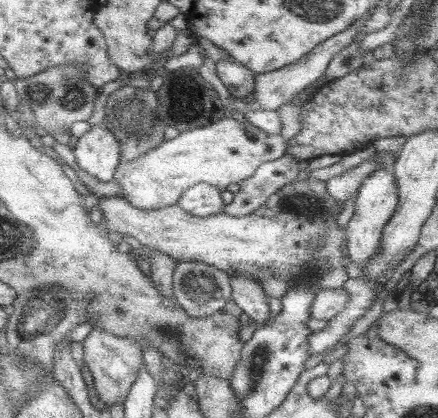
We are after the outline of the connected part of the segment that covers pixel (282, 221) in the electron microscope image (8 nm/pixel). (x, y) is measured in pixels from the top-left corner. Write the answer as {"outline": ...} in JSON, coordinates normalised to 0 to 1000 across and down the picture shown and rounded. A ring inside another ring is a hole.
{"outline":[[[708,426],[689,431],[689,435],[680,431],[612,469],[605,486],[566,517],[525,517],[507,507],[461,522],[427,510],[404,488],[331,505],[301,493],[283,471],[235,471],[226,478],[224,493],[233,502],[233,526],[251,553],[265,553],[279,565],[301,565],[342,596],[390,610],[404,627],[461,627],[518,653],[534,651],[587,670],[607,696],[610,708],[639,715],[664,691],[667,682],[678,682],[689,672],[699,672],[717,689],[717,675],[710,675],[717,656],[721,656],[719,684],[726,691],[781,689],[797,665],[785,620],[795,622],[797,612],[779,600],[788,553],[781,553],[767,533],[785,488],[769,483],[747,459],[744,435],[735,435],[735,431],[708,431]],[[721,577],[733,584],[728,598],[715,593]]]}

